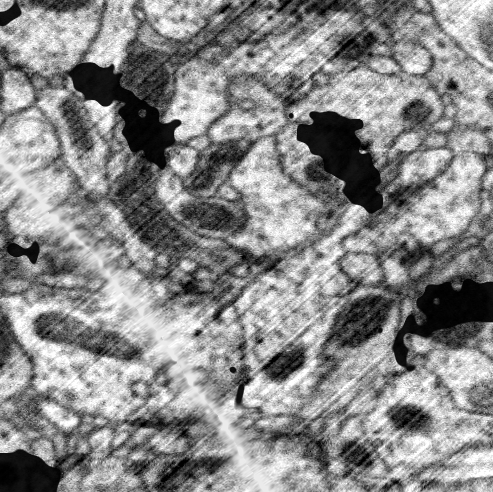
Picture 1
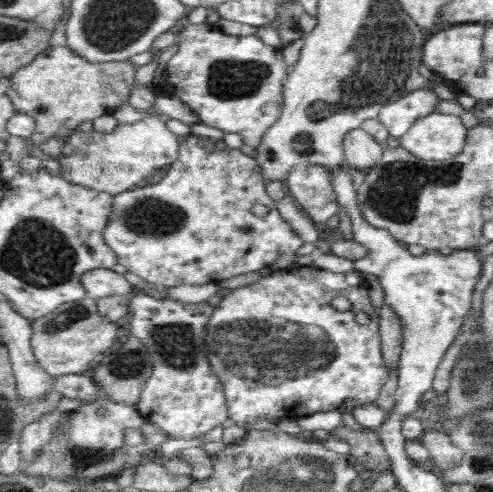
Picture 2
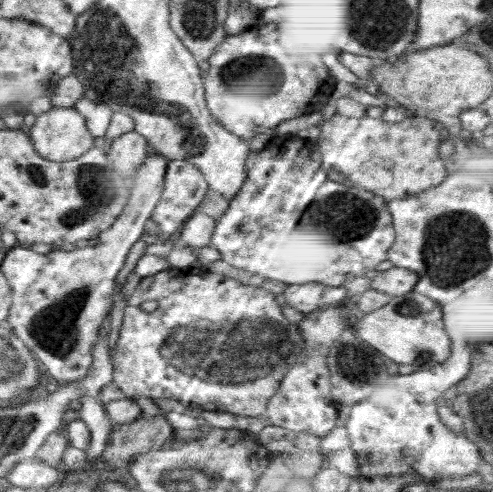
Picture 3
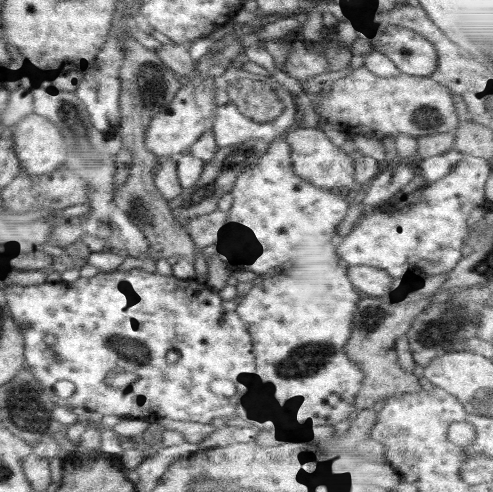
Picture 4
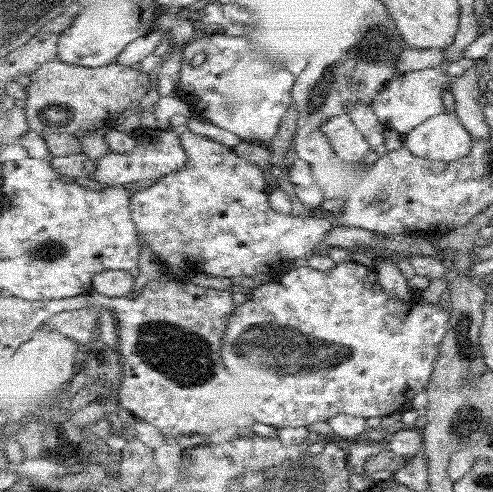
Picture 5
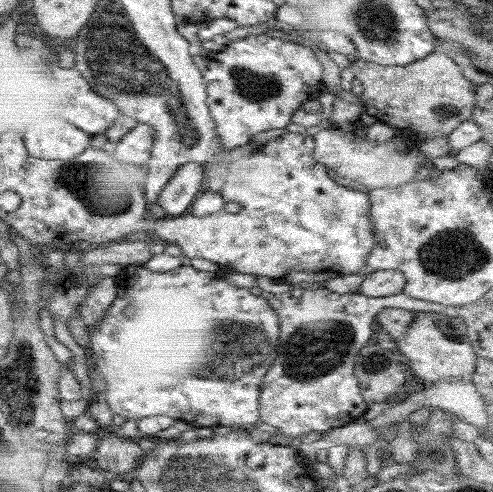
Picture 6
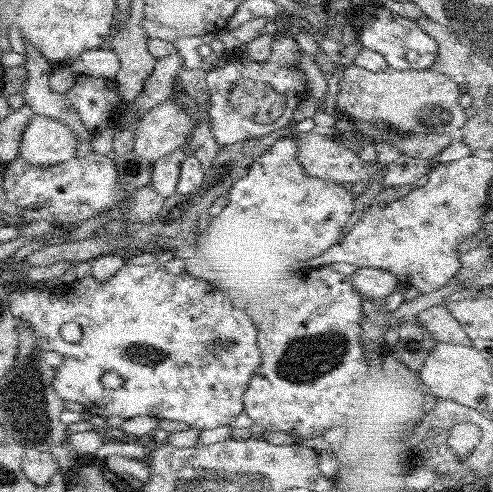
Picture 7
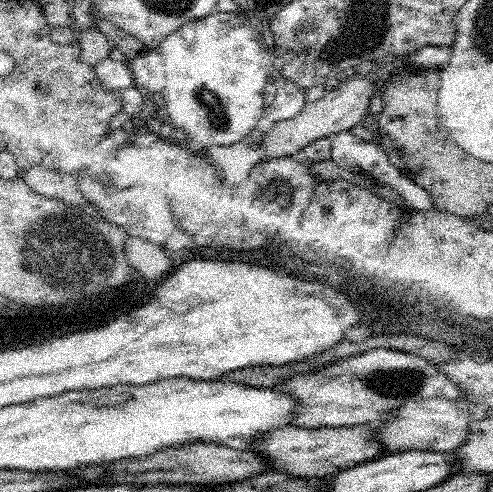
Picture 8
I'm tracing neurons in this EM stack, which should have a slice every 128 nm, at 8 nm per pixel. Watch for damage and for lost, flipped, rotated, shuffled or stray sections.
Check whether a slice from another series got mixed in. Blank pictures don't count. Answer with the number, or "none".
8

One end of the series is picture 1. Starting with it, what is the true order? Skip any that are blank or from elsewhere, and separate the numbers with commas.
1, 4, 7, 5, 6, 2, 3

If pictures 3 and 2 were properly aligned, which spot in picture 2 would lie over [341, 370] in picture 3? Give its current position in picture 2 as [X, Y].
[151, 370]

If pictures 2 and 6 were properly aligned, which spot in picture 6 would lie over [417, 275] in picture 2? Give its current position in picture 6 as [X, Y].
[75, 275]

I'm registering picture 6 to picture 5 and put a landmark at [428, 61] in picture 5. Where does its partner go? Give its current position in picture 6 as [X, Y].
[64, 61]

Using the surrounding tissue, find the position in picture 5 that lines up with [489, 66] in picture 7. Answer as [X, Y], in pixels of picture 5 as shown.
[3, 66]

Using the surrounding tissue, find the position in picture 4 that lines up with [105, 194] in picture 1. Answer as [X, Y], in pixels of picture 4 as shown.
[110, 201]

